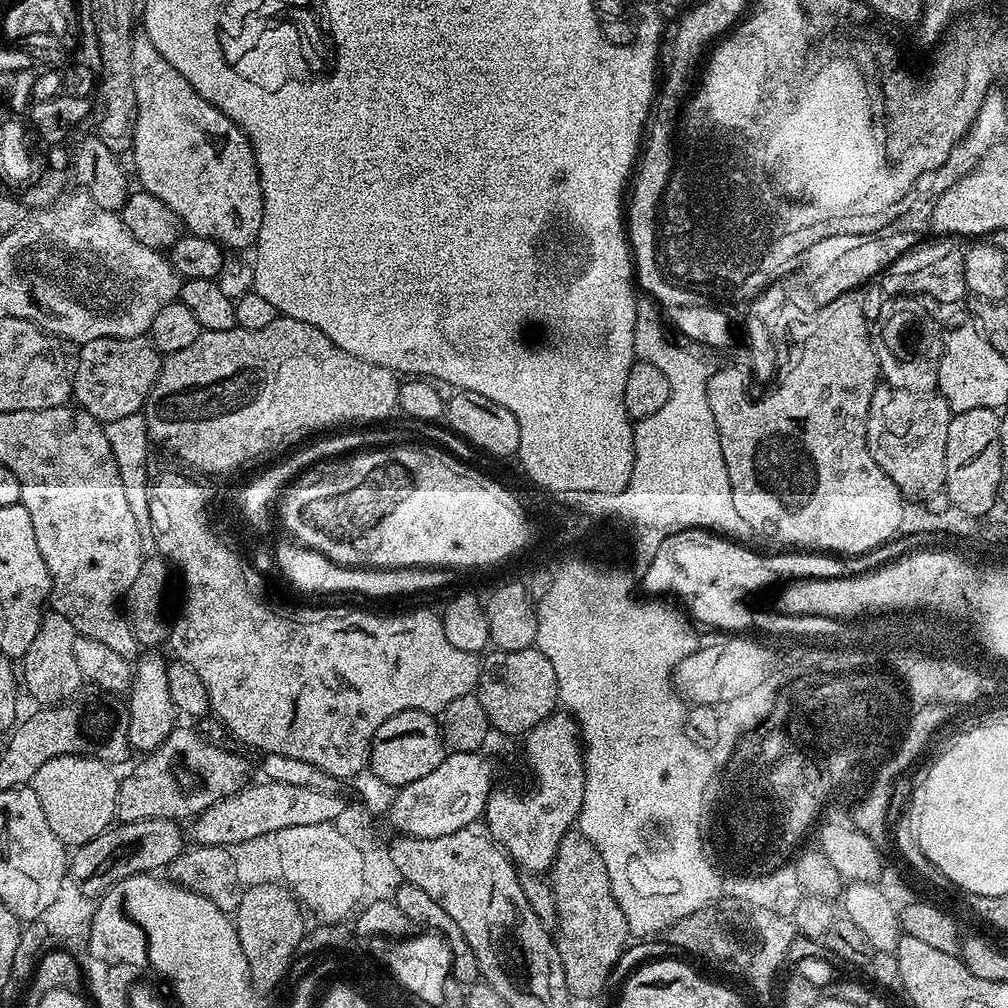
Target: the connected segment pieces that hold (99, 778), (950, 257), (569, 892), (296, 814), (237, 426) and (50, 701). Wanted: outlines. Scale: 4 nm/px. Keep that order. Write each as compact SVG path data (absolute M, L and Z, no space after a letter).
M59 756L50 758L50 762L42 762L42 766L38 766L38 774L34 774L30 786L34 794L38 794L38 802L42 802L42 814L46 814L46 823L49 824L50 830L58 834L58 838L64 845L85 844L113 827L116 820L116 799L120 780L112 772L115 772L113 765L104 764L92 756Z
M952 238L932 239L936 240L930 241L929 244L924 244L924 242L917 243L916 247L911 248L906 254L902 254L902 258L898 258L885 272L880 273L878 283L885 297L919 296L927 298L929 301L937 300L940 304L952 304L955 300L960 300L963 296L966 296L964 287L964 254L961 245L956 245L957 241Z
M573 830L564 835L558 846L558 854L550 869L551 876L552 900L556 903L557 916L554 932L561 940L566 986L571 992L583 993L584 997L601 995L624 947L630 944L626 918L610 890L606 862L602 862L602 854L594 850L590 838Z
M276 781L261 783L245 786L234 795L219 800L214 806L201 812L191 825L191 839L193 836L196 839L193 841L197 845L207 846L209 849L235 846L257 839L259 835L276 833L286 827L339 821L346 807L346 800L343 800L335 790L319 791L304 786L284 785Z
M277 315L276 320L270 322L270 326L262 326L262 330L246 330L235 327L217 332L201 331L199 338L192 345L186 346L186 350L171 353L161 363L160 377L157 378L150 390L148 401L142 409L142 415L148 427L149 441L153 445L161 444L166 451L173 452L180 460L185 460L189 464L189 466L187 465L189 469L197 468L197 470L192 469L197 473L232 472L235 468L240 468L243 464L248 464L251 460L266 455L267 452L276 452L279 448L288 450L299 445L304 440L303 436L308 436L311 432L320 434L325 430L339 429L341 426L367 426L387 421L391 417L388 415L392 411L395 413L400 403L400 386L401 381L398 379L397 373L382 366L374 366L362 358L354 358L354 354L346 354L346 350L334 346L334 342L330 342L330 338L326 338L326 334L322 334L322 330L318 330L306 322L298 322L289 316Z
M49 611L41 619L38 634L34 634L34 642L30 642L30 650L22 657L22 684L28 687L28 692L37 700L37 705L51 706L71 700L82 685L82 677L78 670L77 659L74 658L74 638L77 632L62 614Z

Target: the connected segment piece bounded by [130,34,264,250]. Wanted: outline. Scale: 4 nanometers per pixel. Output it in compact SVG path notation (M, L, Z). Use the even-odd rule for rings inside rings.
M137 35L137 40L136 49L130 53L130 73L133 74L134 98L137 100L130 157L136 163L139 187L166 202L191 235L214 240L228 250L251 249L262 226L264 199L248 135L229 116L222 114L222 110L202 99L194 86L186 82L186 78L182 78L182 74L178 74L158 50L154 50L154 42L150 42L147 36Z

